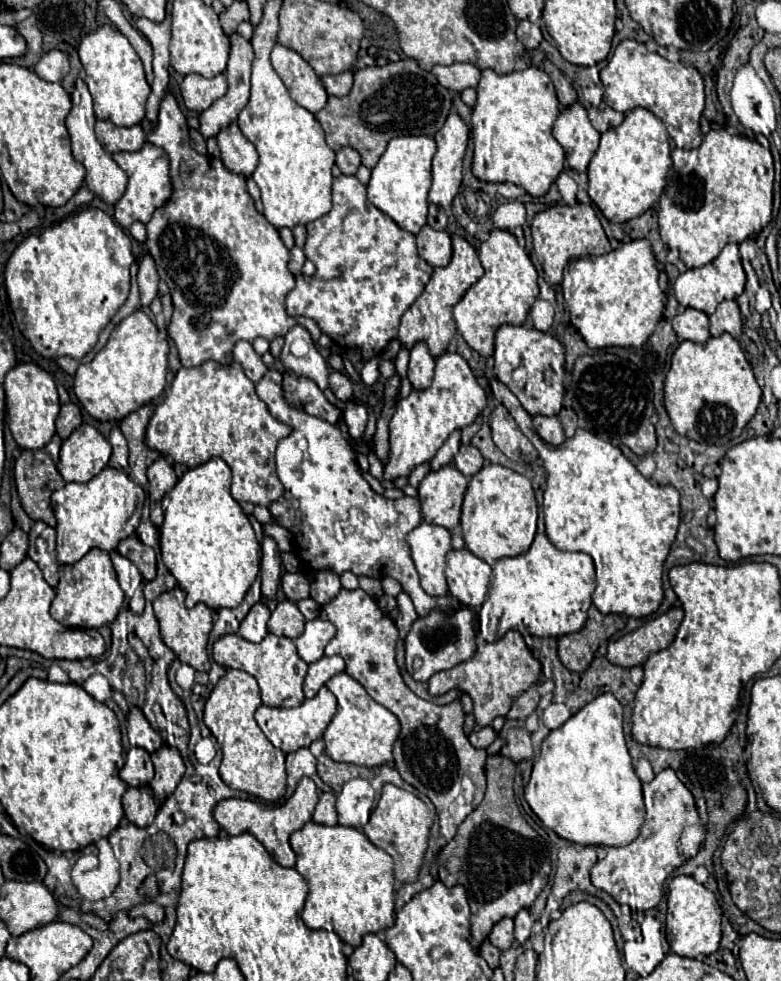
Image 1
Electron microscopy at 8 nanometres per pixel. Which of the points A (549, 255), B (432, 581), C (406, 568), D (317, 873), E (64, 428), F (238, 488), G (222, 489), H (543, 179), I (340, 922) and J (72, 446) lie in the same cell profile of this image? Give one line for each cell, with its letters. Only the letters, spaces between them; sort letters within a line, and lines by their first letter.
A
B
C
D I
E
F
G
H
J

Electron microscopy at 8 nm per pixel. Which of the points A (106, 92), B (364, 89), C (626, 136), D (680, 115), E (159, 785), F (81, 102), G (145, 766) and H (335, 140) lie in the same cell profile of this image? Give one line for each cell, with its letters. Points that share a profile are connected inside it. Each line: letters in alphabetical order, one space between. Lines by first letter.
A
B H
C
D
E
F
G

